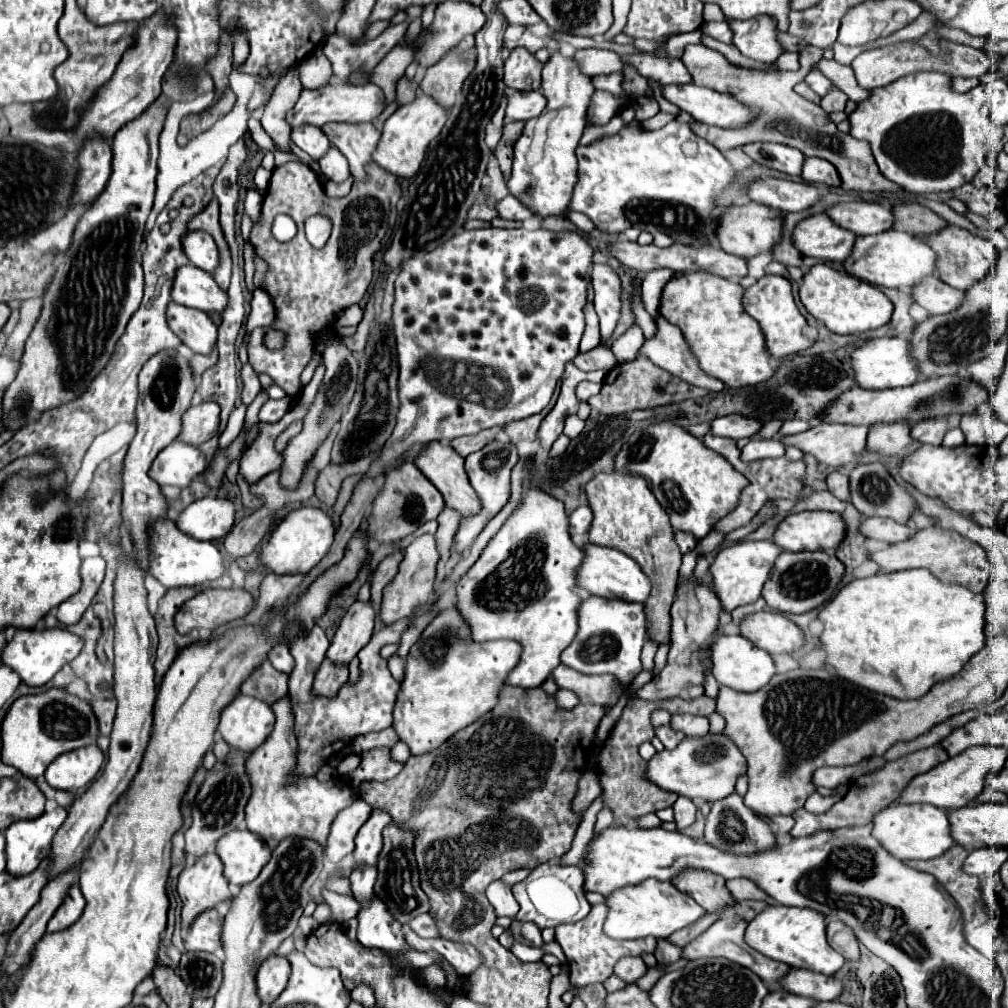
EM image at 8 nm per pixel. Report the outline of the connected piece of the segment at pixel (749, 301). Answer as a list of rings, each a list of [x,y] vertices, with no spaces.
[[[778,275],[760,277],[752,287],[748,287],[744,291],[742,307],[750,317],[754,317],[758,323],[762,323],[762,333],[764,333],[764,339],[766,339],[766,351],[772,357],[780,359],[780,357],[798,353],[802,349],[808,349],[812,345],[812,341],[802,335],[806,319],[802,317],[802,313],[798,311],[798,307],[794,303],[788,279],[778,277]]]

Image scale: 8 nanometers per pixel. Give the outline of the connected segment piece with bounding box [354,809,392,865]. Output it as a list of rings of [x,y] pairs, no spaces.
[[[372,811],[370,819],[362,825],[362,829],[356,835],[356,865],[376,865],[378,853],[382,849],[382,831],[392,821],[392,817],[386,811]]]

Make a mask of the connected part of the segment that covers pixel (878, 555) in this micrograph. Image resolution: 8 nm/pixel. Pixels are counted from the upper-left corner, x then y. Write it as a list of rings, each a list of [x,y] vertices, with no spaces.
[[[940,527],[916,531],[914,537],[888,545],[882,551],[870,553],[868,559],[878,563],[880,573],[902,571],[902,569],[910,569],[910,567],[924,567],[940,581],[950,583],[950,585],[962,585],[962,587],[970,589],[972,593],[984,593],[986,585],[988,585],[988,577],[992,575],[992,565],[990,565],[982,545],[978,545],[950,529],[940,529]]]

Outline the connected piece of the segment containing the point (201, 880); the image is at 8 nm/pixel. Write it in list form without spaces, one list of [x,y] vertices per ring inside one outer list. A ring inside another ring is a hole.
[[[210,851],[208,857],[194,861],[180,873],[178,895],[184,903],[182,907],[184,933],[188,933],[188,929],[192,927],[194,919],[200,913],[232,899],[228,881],[222,873],[222,861],[218,861],[218,855],[214,851]]]

